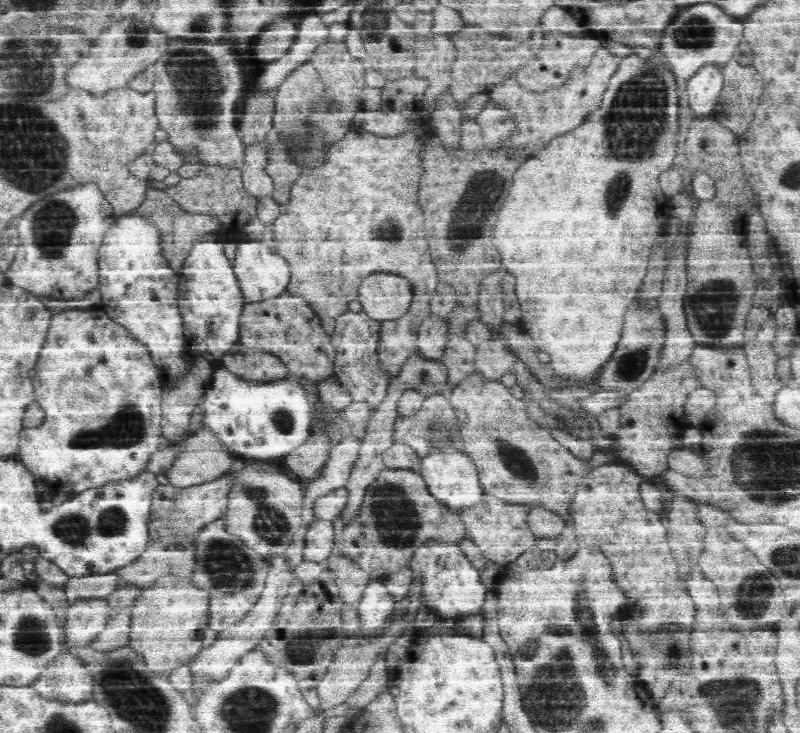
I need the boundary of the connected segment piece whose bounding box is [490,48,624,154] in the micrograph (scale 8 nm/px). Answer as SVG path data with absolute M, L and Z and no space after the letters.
M604 48L596 54L590 68L586 68L586 72L580 72L572 80L572 84L562 87L562 90L545 92L544 95L524 90L523 86L516 84L516 80L510 82L510 76L504 78L504 82L496 84L490 94L494 100L498 100L498 103L504 103L506 107L514 111L514 120L517 121L517 132L514 132L510 140L505 143L504 148L518 150L519 146L522 146L525 154L534 150L538 152L554 138L566 135L576 130L578 126L582 126L586 118L602 106L602 100L610 86L612 76L622 66L622 62L624 62L622 56L616 56Z

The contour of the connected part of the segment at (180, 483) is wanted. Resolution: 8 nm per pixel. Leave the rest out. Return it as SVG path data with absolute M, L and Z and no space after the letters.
M228 448L184 451L166 477L169 484L182 488L204 484L234 470L240 458L245 460Z

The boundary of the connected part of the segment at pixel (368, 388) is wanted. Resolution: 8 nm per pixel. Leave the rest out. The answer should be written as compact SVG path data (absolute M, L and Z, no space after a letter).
M364 309L359 312L350 311L335 318L335 331L330 336L335 350L334 376L350 393L352 403L366 404L371 412L380 407L392 377L390 367L382 363L381 358L382 326L383 320L374 319Z

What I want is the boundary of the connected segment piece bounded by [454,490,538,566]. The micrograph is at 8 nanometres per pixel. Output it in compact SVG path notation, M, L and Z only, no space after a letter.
M484 490L476 505L454 511L461 519L467 537L479 546L485 558L505 566L516 560L527 548L535 548L538 538L529 523L531 507L531 504L511 503Z

